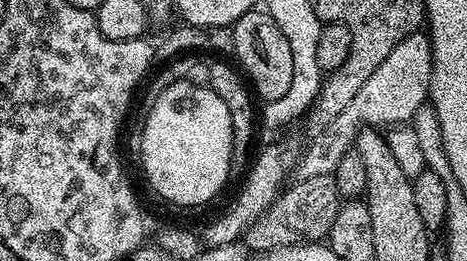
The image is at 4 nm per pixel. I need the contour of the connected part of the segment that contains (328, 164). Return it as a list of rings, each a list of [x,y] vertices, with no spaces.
[[[416,32],[405,36],[384,62],[361,84],[361,89],[333,124],[317,132],[310,139],[303,159],[296,161],[293,174],[296,179],[311,176],[334,175],[338,164],[355,145],[364,128],[390,128],[410,123],[415,113],[428,101],[431,92],[431,40],[426,33]]]

